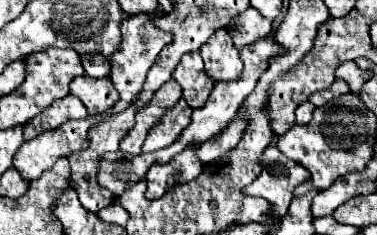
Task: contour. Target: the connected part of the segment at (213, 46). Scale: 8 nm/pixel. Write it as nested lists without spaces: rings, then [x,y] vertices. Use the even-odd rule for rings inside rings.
[[[217,30],[211,36],[209,44],[201,48],[201,58],[205,62],[205,74],[213,82],[233,82],[243,72],[243,62],[227,30]]]

